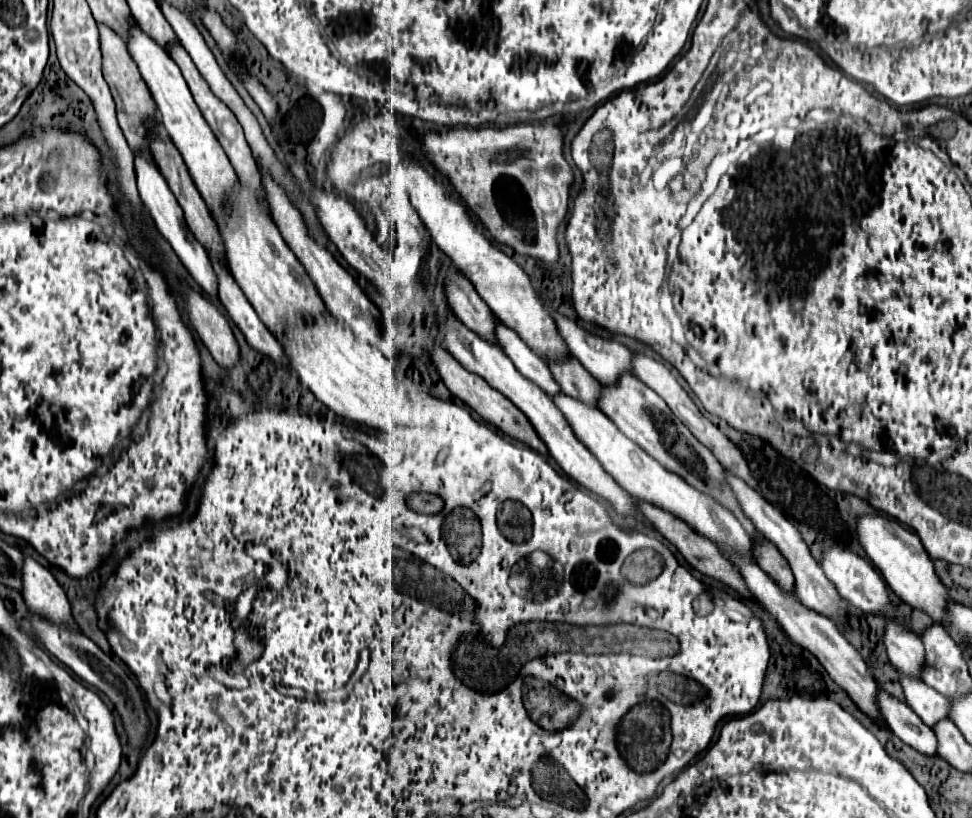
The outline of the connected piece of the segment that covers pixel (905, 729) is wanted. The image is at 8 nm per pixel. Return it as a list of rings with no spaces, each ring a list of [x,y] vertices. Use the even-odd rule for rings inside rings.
[[[882,689],[878,693],[878,703],[890,731],[898,739],[902,739],[906,745],[910,745],[922,755],[928,755],[928,757],[936,755],[938,739],[934,731],[928,725],[924,725],[922,719],[918,719],[918,715],[906,703],[898,701],[896,697],[890,697]]]

